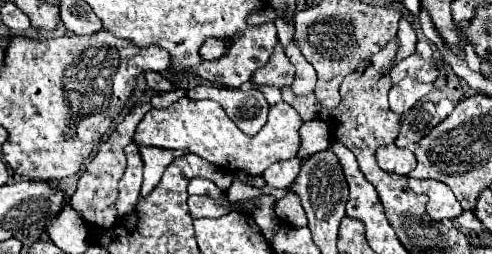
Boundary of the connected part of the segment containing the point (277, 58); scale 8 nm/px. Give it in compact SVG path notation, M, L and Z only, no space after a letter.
M277 43L269 61L253 73L251 81L257 83L257 85L273 85L273 87L281 89L281 87L291 85L293 77L295 77L295 69L289 63L289 59L285 57L283 45Z

